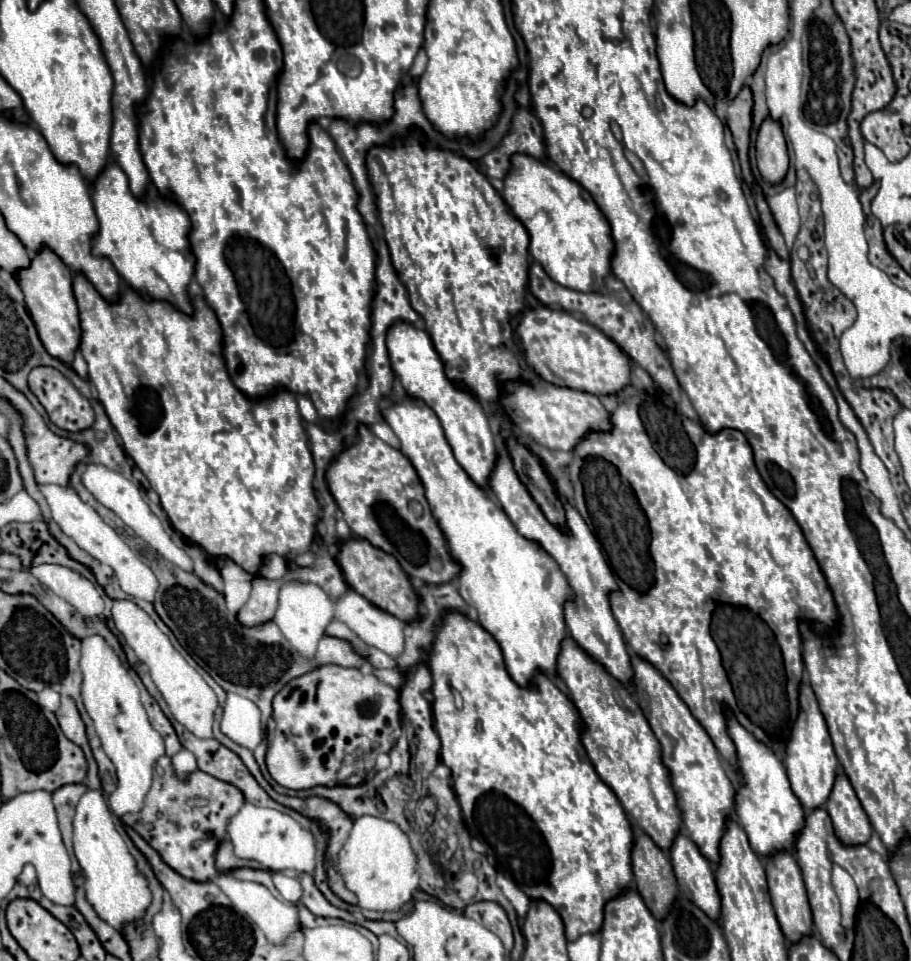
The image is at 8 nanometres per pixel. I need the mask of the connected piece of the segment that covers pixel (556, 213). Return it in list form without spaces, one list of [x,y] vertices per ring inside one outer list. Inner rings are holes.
[[[516,154],[512,168],[504,178],[502,196],[512,214],[530,234],[530,254],[540,262],[546,274],[572,290],[602,290],[604,280],[612,274],[612,228],[592,196],[572,178],[536,158]]]

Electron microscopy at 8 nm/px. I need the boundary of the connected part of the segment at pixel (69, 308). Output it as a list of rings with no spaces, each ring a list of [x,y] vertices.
[[[42,250],[40,254],[32,256],[32,262],[26,270],[18,272],[18,284],[24,292],[28,310],[32,314],[32,320],[38,328],[38,336],[54,358],[58,358],[64,364],[72,364],[76,350],[80,348],[80,312],[74,298],[74,274],[68,266],[62,264],[62,260],[52,254],[50,250]]]

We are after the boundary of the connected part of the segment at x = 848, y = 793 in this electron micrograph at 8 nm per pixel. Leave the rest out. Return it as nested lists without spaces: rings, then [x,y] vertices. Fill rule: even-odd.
[[[838,774],[832,794],[826,802],[826,812],[832,818],[832,826],[836,838],[846,846],[860,846],[866,844],[872,836],[870,820],[854,794],[848,778]]]

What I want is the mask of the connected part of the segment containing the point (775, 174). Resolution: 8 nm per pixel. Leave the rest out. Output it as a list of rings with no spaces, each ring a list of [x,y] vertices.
[[[772,118],[764,120],[764,124],[760,126],[756,140],[756,162],[762,178],[768,184],[780,184],[788,174],[790,158],[786,140],[780,124],[776,124]]]

